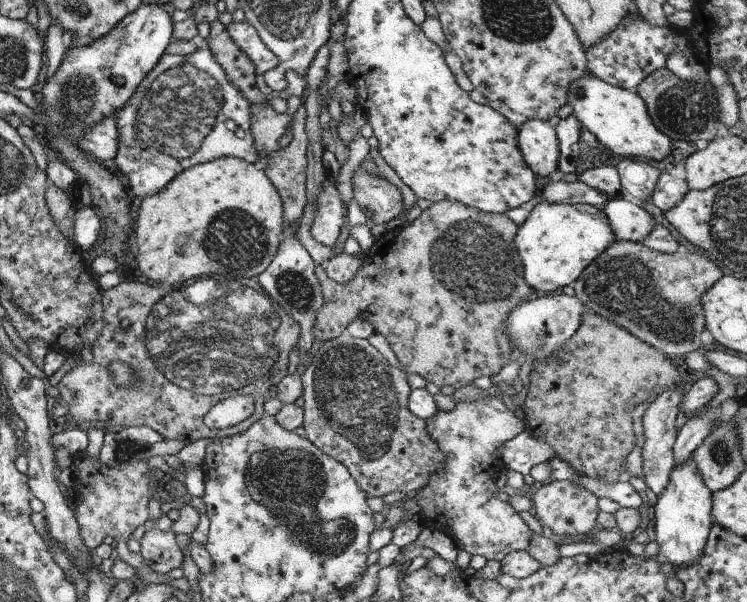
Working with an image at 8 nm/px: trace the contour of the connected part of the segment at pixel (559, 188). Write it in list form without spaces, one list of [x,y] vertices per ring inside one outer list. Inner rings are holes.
[[[580,180],[574,183],[561,182],[548,182],[546,185],[540,185],[542,190],[542,199],[540,201],[547,201],[550,203],[563,203],[563,204],[575,204],[583,203],[603,209],[605,204],[610,198],[603,194],[602,191],[591,188]]]

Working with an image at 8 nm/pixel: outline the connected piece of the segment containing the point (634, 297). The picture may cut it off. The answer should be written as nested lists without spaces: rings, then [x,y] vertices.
[[[618,241],[610,243],[609,246],[602,252],[588,267],[580,274],[580,277],[573,283],[574,290],[576,291],[576,297],[581,301],[585,311],[592,310],[594,314],[601,318],[607,319],[609,322],[616,324],[618,327],[630,332],[636,339],[641,342],[646,342],[650,346],[658,348],[662,354],[670,358],[683,357],[685,353],[692,352],[693,350],[702,349],[702,340],[700,335],[705,330],[705,319],[703,311],[700,308],[700,298],[714,285],[723,278],[723,273],[720,268],[716,266],[711,259],[706,258],[704,254],[698,254],[698,252],[689,252],[683,246],[679,246],[679,250],[674,253],[662,253],[659,251],[651,250],[644,244],[636,243],[633,241]]]

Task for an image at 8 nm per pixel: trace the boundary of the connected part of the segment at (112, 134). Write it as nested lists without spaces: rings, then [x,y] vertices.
[[[112,115],[105,117],[90,128],[89,133],[84,133],[78,140],[77,146],[88,155],[98,161],[112,160],[117,154],[117,127]]]

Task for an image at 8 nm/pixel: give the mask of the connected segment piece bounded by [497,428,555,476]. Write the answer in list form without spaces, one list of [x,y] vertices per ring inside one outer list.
[[[526,428],[522,434],[505,443],[497,451],[497,457],[502,460],[507,470],[515,470],[526,476],[532,466],[546,463],[555,454],[548,442],[530,438],[530,431]]]

